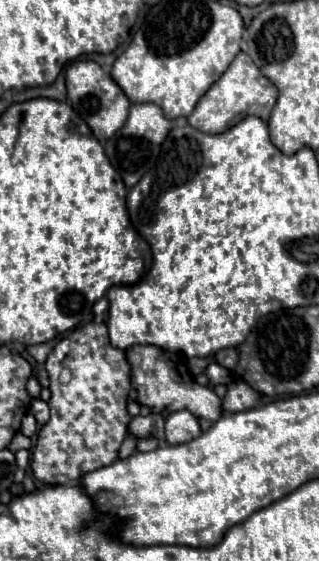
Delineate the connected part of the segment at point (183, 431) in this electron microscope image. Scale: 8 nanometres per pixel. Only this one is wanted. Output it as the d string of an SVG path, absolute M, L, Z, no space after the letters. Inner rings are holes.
M188 410L172 412L166 418L166 442L176 446L176 444L186 444L202 434L200 430L200 420L190 414Z

